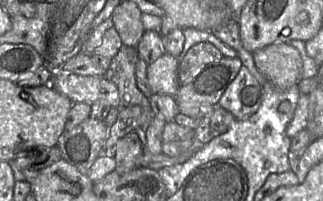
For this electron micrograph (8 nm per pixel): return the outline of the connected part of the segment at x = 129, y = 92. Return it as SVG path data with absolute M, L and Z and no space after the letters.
M123 45L111 60L105 77L117 86L121 107L132 105L142 107L140 127L146 129L152 122L154 114L149 98L137 86L135 67L139 59L137 48Z

